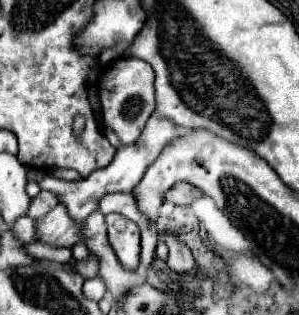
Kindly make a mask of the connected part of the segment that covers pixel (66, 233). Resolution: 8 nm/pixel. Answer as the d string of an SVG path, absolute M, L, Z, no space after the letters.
M55 205L49 213L35 219L37 241L49 243L51 247L73 247L81 239L81 229L69 217L65 205Z

